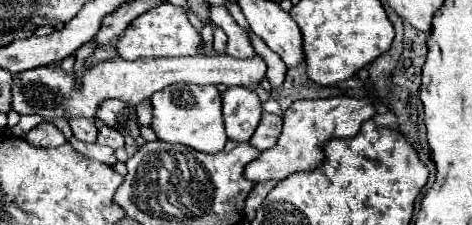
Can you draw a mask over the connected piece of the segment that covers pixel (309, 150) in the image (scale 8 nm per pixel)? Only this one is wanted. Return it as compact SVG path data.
M330 97L312 103L292 103L284 113L284 127L278 143L262 153L258 159L244 167L244 175L252 183L282 181L298 171L314 171L322 164L325 155L322 145L332 139L352 139L362 121L374 117L374 105L366 99Z

